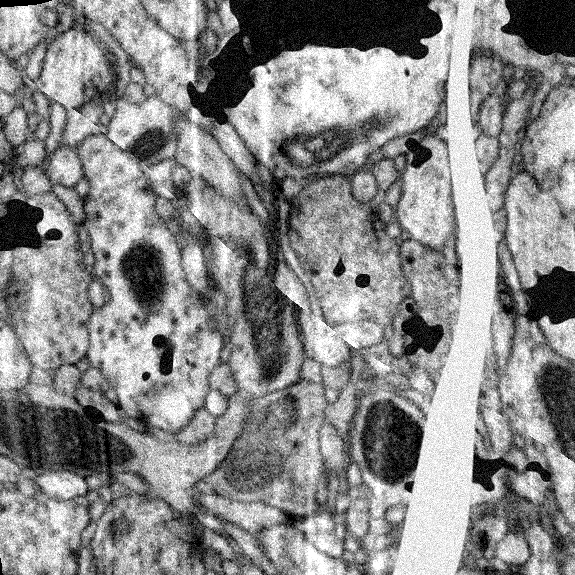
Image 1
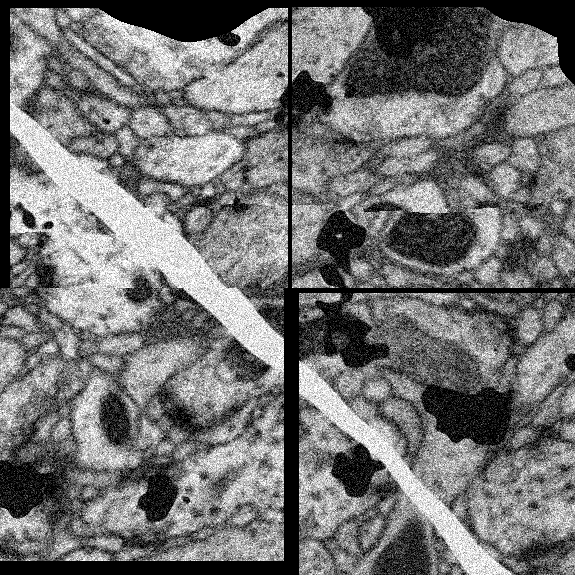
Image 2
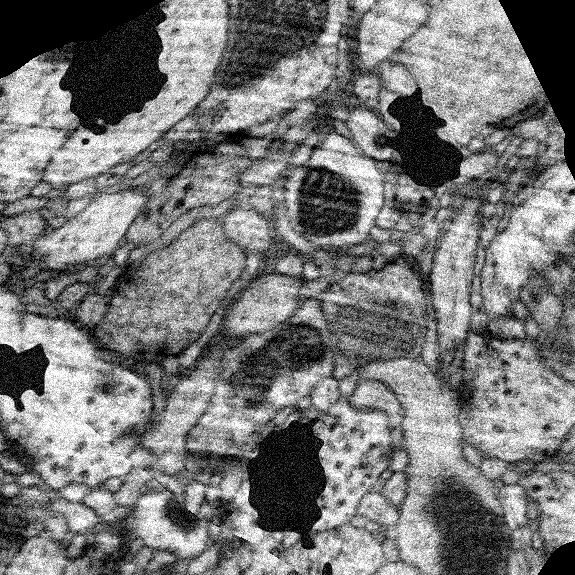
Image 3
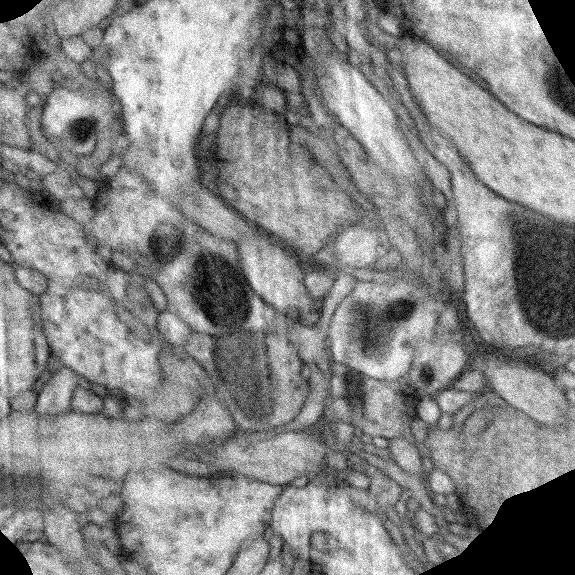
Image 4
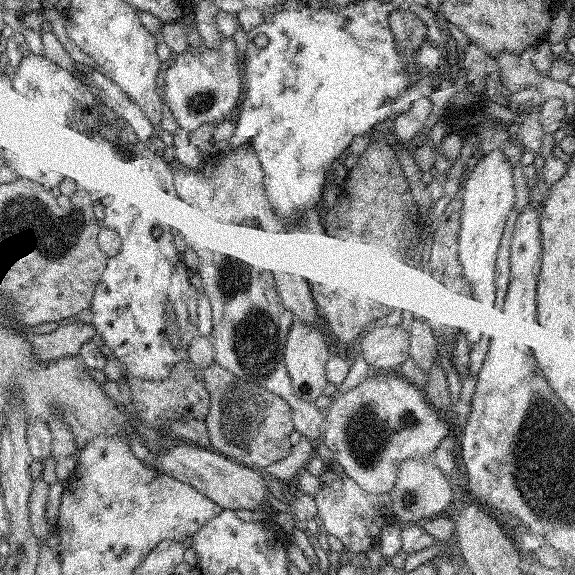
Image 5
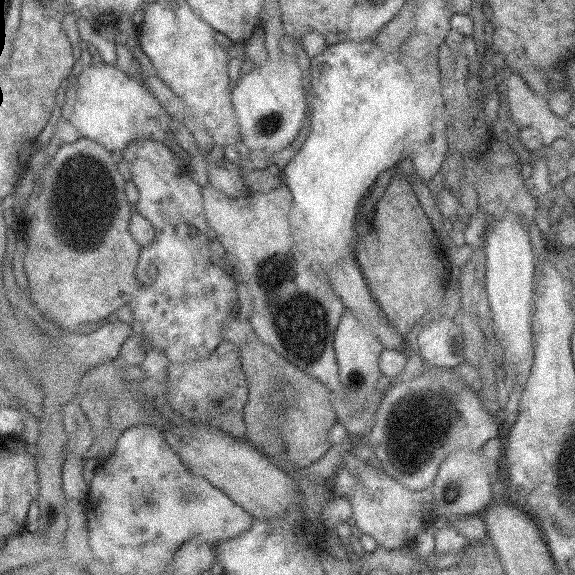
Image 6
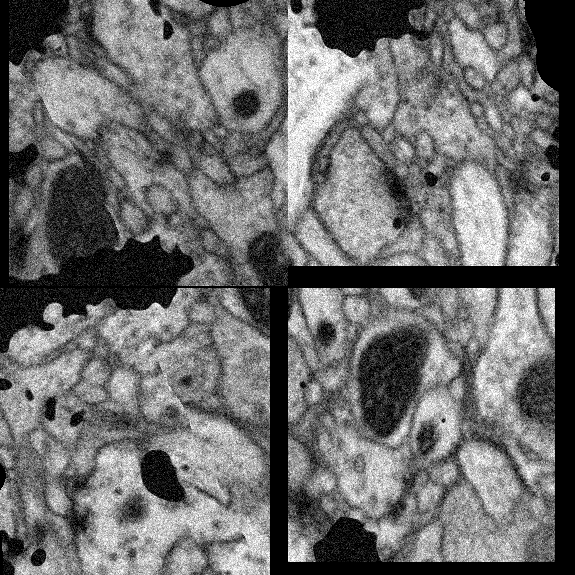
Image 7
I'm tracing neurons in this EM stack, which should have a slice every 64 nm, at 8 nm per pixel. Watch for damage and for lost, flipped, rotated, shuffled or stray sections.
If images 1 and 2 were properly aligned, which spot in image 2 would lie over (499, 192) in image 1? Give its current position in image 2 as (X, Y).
(196, 117)

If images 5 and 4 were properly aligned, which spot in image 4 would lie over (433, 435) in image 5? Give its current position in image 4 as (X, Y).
(436, 305)

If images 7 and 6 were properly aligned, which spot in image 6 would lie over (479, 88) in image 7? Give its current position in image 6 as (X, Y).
(533, 150)

